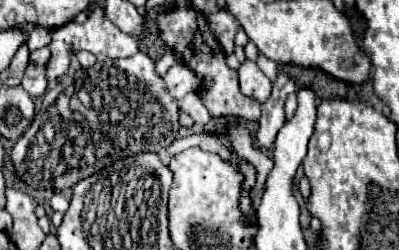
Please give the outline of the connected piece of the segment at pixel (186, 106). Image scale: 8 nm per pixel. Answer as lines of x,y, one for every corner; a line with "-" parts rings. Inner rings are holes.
189,92
189,94
179,102
179,106
181,106
181,108
199,124
199,126
205,126
205,124
211,120
207,108
205,108
203,102
199,100
199,96
193,94
193,92

